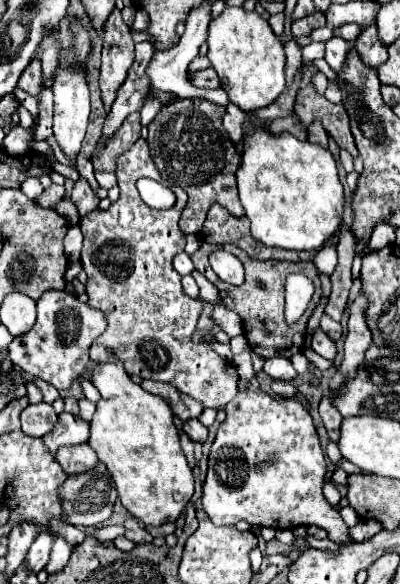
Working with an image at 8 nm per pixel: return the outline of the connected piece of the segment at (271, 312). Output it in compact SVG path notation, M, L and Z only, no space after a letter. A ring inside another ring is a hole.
M202 244L198 252L192 254L192 262L196 266L196 270L200 274L204 274L216 288L220 288L220 292L226 292L226 296L222 296L222 302L226 308L234 310L240 318L242 318L242 324L244 324L244 334L248 338L248 344L250 348L262 356L264 360L268 358L274 358L274 356L282 356L282 358L292 358L294 354L302 352L302 346L304 346L304 334L306 334L306 322L308 318L312 316L314 308L318 306L320 302L320 280L318 280L318 270L312 262L278 262L278 260L266 260L266 262L256 262L252 258L248 258L248 254L244 254L244 250L232 246L232 244L222 244L220 246L222 250L228 250L232 254L236 254L242 264L244 264L244 270L246 270L246 282L242 286L232 286L232 284L226 284L222 282L214 270L210 268L208 264L208 256L212 250L216 250L216 246L212 244ZM292 272L298 272L298 274L304 274L308 276L312 282L314 282L314 296L310 300L310 306L306 308L306 312L300 316L298 322L288 324L286 318L284 318L284 284L286 284L286 276L292 274Z

